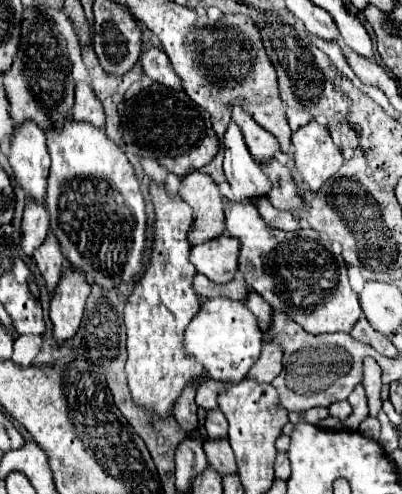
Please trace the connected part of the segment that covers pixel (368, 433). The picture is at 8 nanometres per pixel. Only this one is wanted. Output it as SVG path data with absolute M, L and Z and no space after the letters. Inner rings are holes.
M367 417L367 419L359 425L359 433L365 435L365 437L369 437L369 439L375 439L375 441L377 441L377 439L379 439L379 421Z

